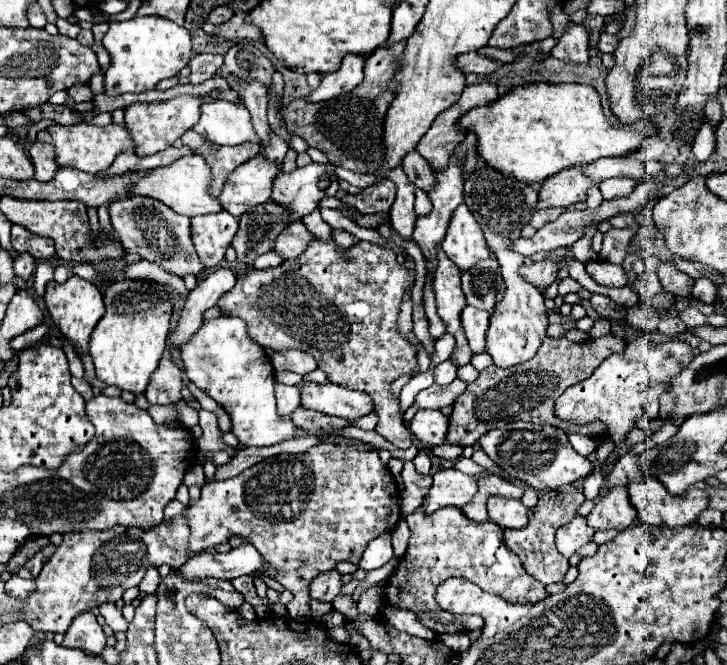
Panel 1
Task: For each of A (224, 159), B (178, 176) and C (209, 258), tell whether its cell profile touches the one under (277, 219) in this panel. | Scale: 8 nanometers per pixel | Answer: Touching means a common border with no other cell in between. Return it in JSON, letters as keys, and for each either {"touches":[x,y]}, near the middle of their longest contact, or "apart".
{"A":"apart","B":"apart","C":{"touches":[236,231]}}

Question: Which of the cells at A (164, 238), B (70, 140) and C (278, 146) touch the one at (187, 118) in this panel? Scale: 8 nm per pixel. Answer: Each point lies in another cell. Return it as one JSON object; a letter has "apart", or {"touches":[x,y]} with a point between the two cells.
{"A":"apart","B":{"touches":[130,136]},"C":"apart"}

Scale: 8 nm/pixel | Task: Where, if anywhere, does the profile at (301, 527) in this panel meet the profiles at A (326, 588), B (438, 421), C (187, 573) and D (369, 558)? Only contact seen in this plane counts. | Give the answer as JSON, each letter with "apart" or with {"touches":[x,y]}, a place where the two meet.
{"A":{"touches":[316,577]},"B":"apart","C":{"touches":[257,553]},"D":{"touches":[369,543]}}

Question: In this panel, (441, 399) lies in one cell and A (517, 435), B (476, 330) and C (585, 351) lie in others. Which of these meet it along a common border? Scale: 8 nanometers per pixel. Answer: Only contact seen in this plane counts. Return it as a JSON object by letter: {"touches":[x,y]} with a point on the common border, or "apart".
{"A":"apart","B":"apart","C":{"touches":[461,394]}}

